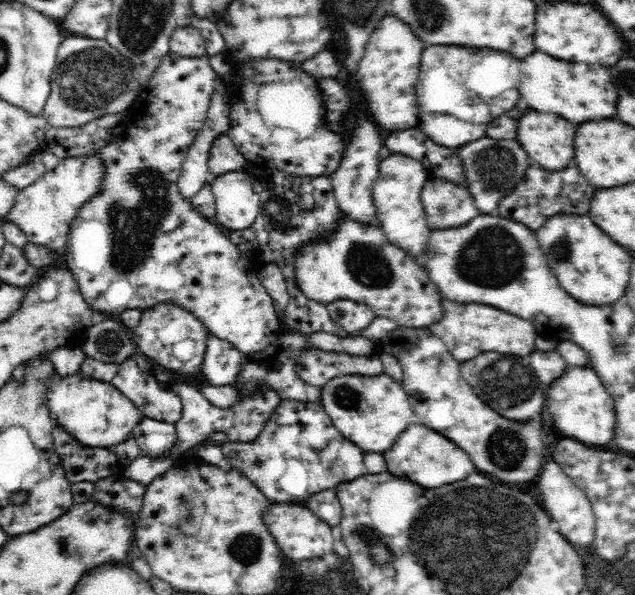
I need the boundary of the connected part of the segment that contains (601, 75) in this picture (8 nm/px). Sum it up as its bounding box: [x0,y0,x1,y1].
[517,49,617,123]

